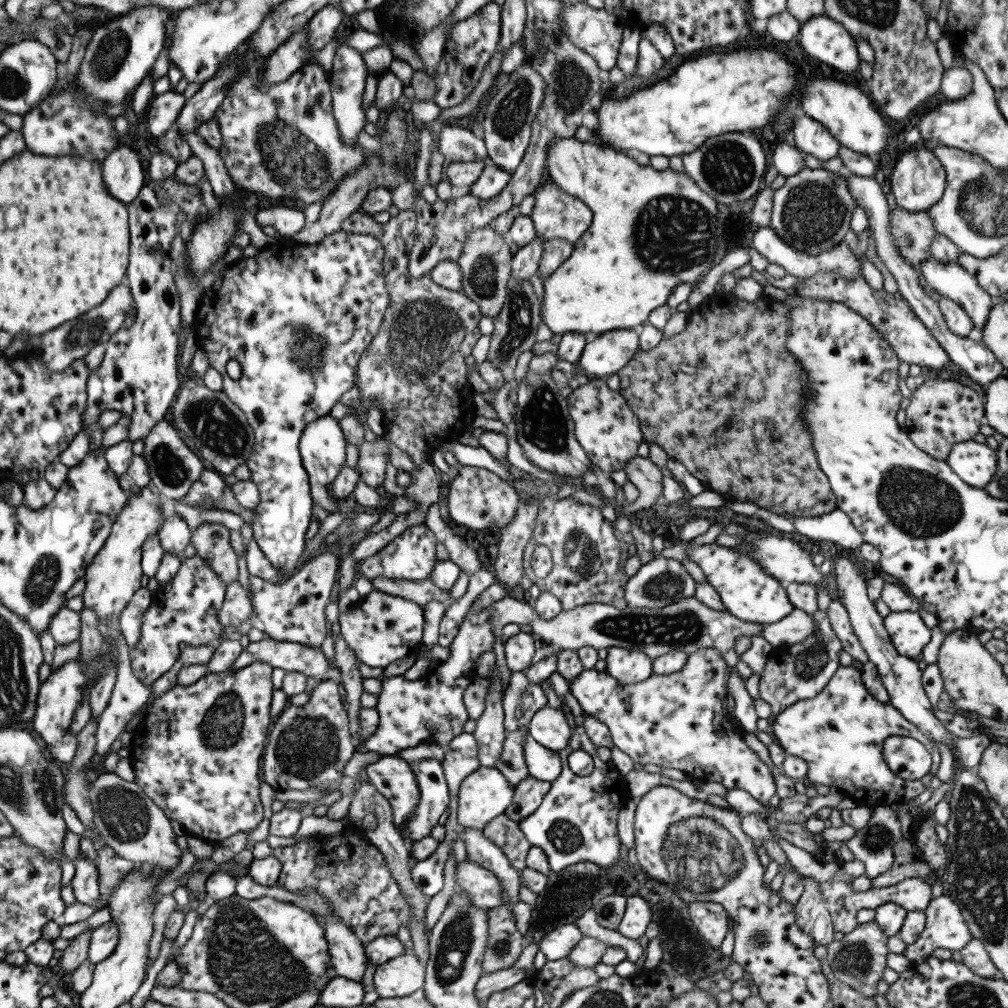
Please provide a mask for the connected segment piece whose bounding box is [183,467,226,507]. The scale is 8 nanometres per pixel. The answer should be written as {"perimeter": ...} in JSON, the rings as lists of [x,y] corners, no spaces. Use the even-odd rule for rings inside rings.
{"perimeter":[[[207,467],[201,471],[199,478],[190,484],[189,490],[183,496],[183,500],[190,507],[195,507],[193,506],[195,502],[211,504],[221,496],[221,491],[225,487],[223,477]]]}

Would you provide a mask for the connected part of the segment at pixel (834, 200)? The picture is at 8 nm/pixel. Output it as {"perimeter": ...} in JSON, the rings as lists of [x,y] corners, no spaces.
{"perimeter":[[[806,167],[785,177],[784,184],[774,190],[772,211],[768,227],[786,244],[795,250],[810,255],[831,248],[842,242],[849,229],[849,219],[856,202],[849,194],[845,179],[827,170]]]}

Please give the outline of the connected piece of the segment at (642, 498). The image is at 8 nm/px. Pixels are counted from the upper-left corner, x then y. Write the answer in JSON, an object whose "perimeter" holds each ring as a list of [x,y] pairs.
{"perimeter":[[[638,455],[629,459],[623,469],[627,480],[634,484],[639,492],[634,502],[622,505],[621,510],[614,513],[615,516],[628,518],[631,513],[647,509],[661,498],[661,481],[666,473],[656,467],[648,457]]]}

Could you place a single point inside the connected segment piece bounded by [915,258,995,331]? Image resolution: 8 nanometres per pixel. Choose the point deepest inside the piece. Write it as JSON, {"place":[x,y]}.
{"place":[948,279]}

